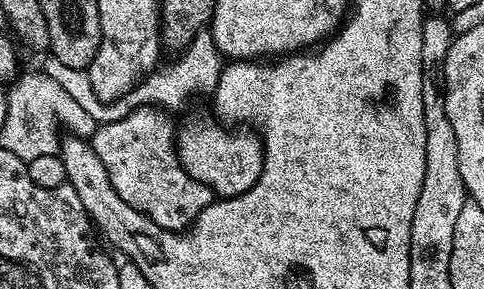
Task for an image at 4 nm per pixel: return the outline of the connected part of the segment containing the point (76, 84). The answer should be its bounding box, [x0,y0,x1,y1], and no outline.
[42,28,224,125]

